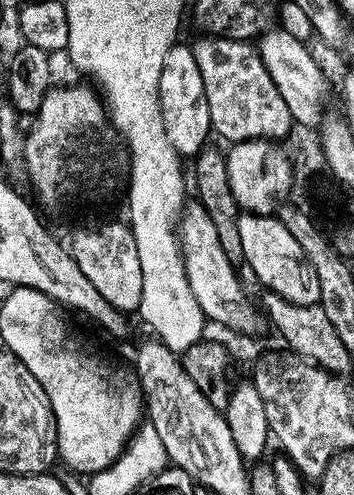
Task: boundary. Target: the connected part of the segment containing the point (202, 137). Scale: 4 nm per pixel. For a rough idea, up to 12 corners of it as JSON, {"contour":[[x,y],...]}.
{"contour":[[175,43],[159,79],[167,139],[196,155],[211,137],[203,75]]}

